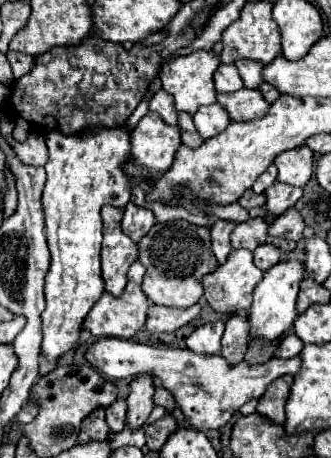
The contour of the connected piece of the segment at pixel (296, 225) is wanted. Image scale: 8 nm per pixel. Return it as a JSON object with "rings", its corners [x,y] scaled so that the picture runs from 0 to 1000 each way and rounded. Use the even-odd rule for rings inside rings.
{"rings":[[[873,456],[813,491],[813,517],[861,517],[879,526],[909,526],[915,500],[921,487],[909,478],[909,465],[897,456]]]}

